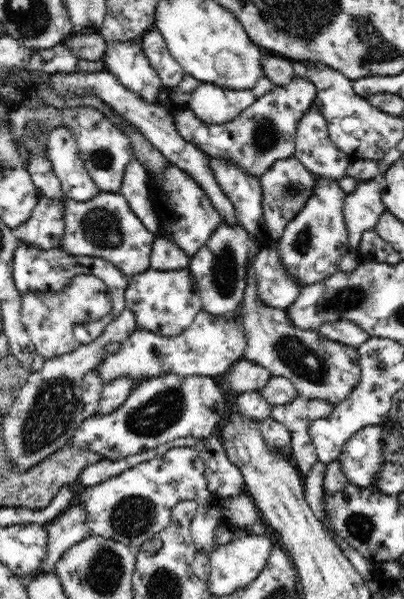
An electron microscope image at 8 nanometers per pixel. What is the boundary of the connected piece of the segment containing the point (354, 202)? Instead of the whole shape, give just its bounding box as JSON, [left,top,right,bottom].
[342,181,386,249]

